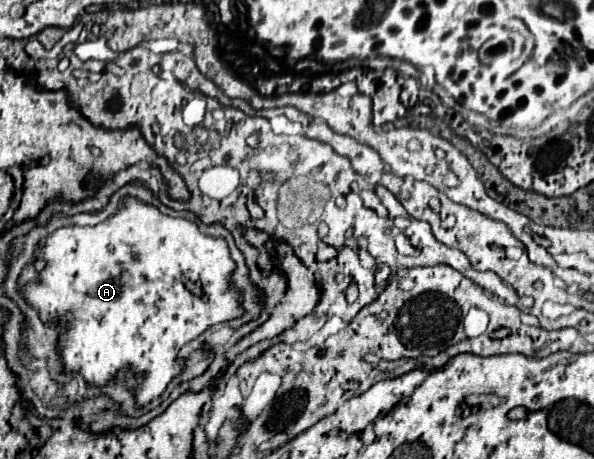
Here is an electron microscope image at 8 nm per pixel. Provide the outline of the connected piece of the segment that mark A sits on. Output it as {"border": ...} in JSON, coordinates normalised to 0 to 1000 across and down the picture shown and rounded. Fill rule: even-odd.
{"border":[[[214,431],[204,462],[167,492],[99,497],[76,523],[62,558],[79,566],[79,580],[69,597],[62,597],[56,580],[45,580],[32,606],[32,627],[45,658],[66,675],[72,697],[99,693],[116,706],[116,719],[103,736],[109,806],[133,810],[146,832],[173,841],[200,802],[221,797],[227,810],[241,815],[231,885],[244,885],[258,867],[268,867],[281,837],[308,806],[308,789],[295,776],[305,754],[352,710],[409,684],[402,671],[402,641],[386,627],[386,597],[396,571],[386,558],[382,527],[345,514],[328,484],[274,471],[268,458],[224,431]]]}

